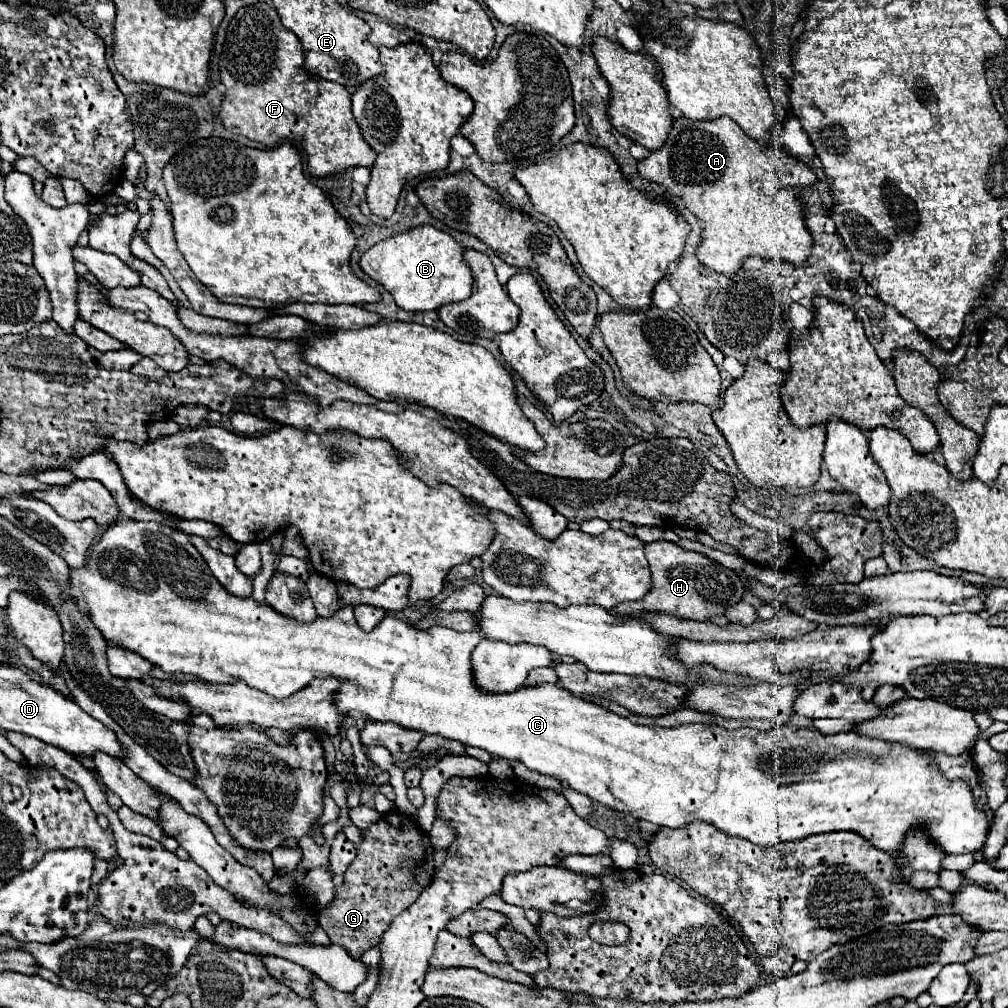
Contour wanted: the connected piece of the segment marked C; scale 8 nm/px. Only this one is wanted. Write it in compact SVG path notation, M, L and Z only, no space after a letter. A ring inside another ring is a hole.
M118 519L114 525L110 525L102 533L102 537L92 545L86 565L80 567L80 569L70 569L70 579L68 579L68 591L66 593L82 613L90 615L94 627L102 633L102 637L106 639L108 645L134 651L140 657L148 659L152 665L158 665L164 673L190 673L190 675L198 675L198 677L202 677L204 681L210 681L210 683L244 681L244 683L252 685L254 689L270 693L276 699L290 697L298 689L304 689L316 677L334 677L334 679L342 681L340 693L336 697L336 705L340 707L340 713L348 713L348 711L354 709L354 711L366 713L372 721L392 721L392 723L396 723L400 727L406 727L406 729L420 729L422 733L434 733L434 735L442 735L446 739L456 739L456 741L460 741L464 745L480 747L480 749L488 751L492 757L502 757L502 759L508 759L508 761L518 759L528 769L534 769L534 771L546 773L546 775L554 775L558 779L566 779L568 785L574 791L584 793L584 795L592 797L594 801L600 801L604 805L610 805L612 809L630 813L634 819L644 819L644 821L658 823L658 825L664 825L664 827L670 827L670 829L682 829L682 827L686 827L686 825L690 825L694 821L706 821L706 823L714 825L716 829L720 829L722 833L748 839L748 841L752 841L752 843L756 843L760 847L772 847L772 845L778 845L778 843L784 843L784 841L798 841L802 837L816 835L816 833L854 831L854 833L862 835L866 841L870 841L876 849L882 849L886 853L898 851L902 847L902 843L904 843L906 833L910 833L914 829L922 829L922 831L926 831L928 839L932 843L936 843L938 847L942 847L948 855L962 855L962 853L972 855L972 853L984 849L986 837L988 837L988 833L992 829L992 823L994 823L992 817L986 815L986 809L980 807L978 801L974 799L968 781L964 781L964 779L954 779L954 781L946 779L942 775L942 771L938 769L936 761L926 751L920 751L920 749L914 749L914 747L902 745L902 743L890 743L890 741L864 737L864 735L860 735L856 731L824 735L824 733L820 733L816 729L810 731L810 727L804 729L804 727L792 727L792 725L776 725L770 731L758 731L758 729L750 729L750 727L740 727L740 729L728 731L728 729L718 727L718 725L696 725L696 723L678 725L678 727L672 727L672 729L644 727L644 725L634 725L626 717L604 711L602 707L598 707L594 703L588 703L588 701L584 701L580 697L574 697L570 691L566 691L566 689L562 689L558 685L552 685L552 683L542 683L542 685L536 685L536 687L520 687L514 693L498 693L498 695L484 693L484 691L476 689L476 685L472 683L472 667L470 667L470 653L482 641L480 633L458 633L458 631L452 631L452 629L446 629L446 627L412 629L410 625L406 625L404 621L400 621L396 617L384 617L370 633L366 633L356 625L352 605L346 605L346 607L338 609L328 619L318 617L316 621L312 621L308 625L300 625L298 621L292 621L290 617L280 617L270 605L256 603L252 597L250 599L238 599L238 597L232 597L232 595L224 593L224 587L216 581L216 577L212 577L206 561L202 559L198 549L190 543L188 535L178 531L178 529L172 529L168 525L154 523L154 521Z

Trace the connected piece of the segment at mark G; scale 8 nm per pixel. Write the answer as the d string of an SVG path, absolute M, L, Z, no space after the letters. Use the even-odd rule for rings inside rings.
M397 809L387 814L385 821L368 827L362 835L362 841L356 845L356 859L348 865L342 887L336 887L332 905L318 911L318 923L330 941L344 947L354 959L360 959L364 951L380 943L392 919L412 905L434 877L430 837L410 817L399 823Z

